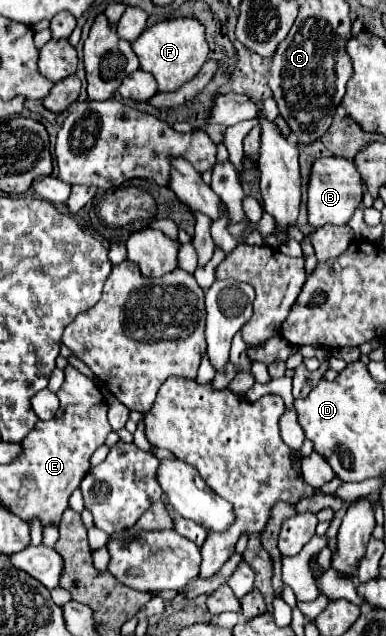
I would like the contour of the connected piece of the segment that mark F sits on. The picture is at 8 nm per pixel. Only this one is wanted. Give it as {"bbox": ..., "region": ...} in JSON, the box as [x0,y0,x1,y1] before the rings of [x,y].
{"bbox":[132,17,208,91],"region":[[[192,17],[170,19],[152,25],[132,43],[132,49],[140,59],[140,69],[154,75],[160,91],[176,91],[184,83],[192,81],[208,59],[208,43],[204,37],[204,27]]]}

